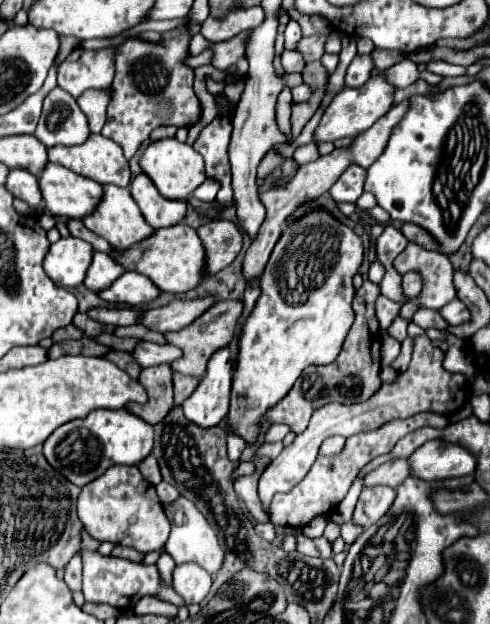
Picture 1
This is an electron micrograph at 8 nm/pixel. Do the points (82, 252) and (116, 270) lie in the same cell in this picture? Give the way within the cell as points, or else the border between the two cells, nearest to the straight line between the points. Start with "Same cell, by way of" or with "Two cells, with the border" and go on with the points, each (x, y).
Two cells, with the border (83, 287), (86, 279), (86, 274), (89, 273), (90, 266), (92, 265), (95, 251)

